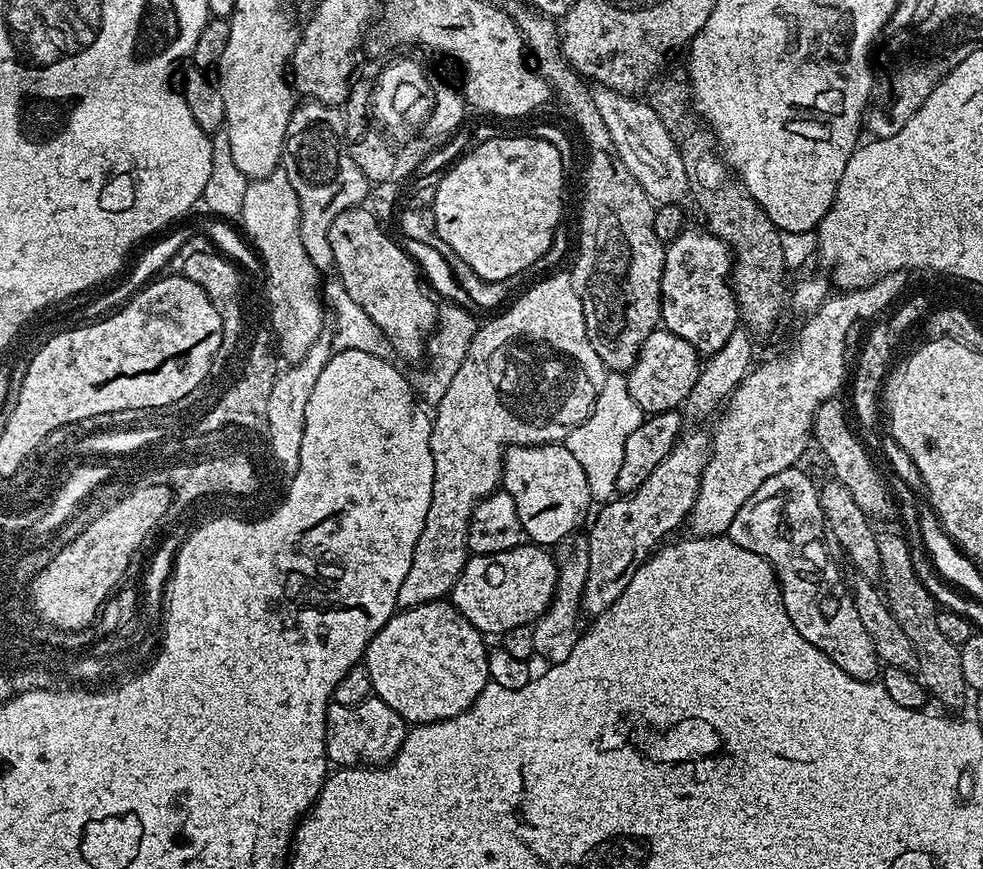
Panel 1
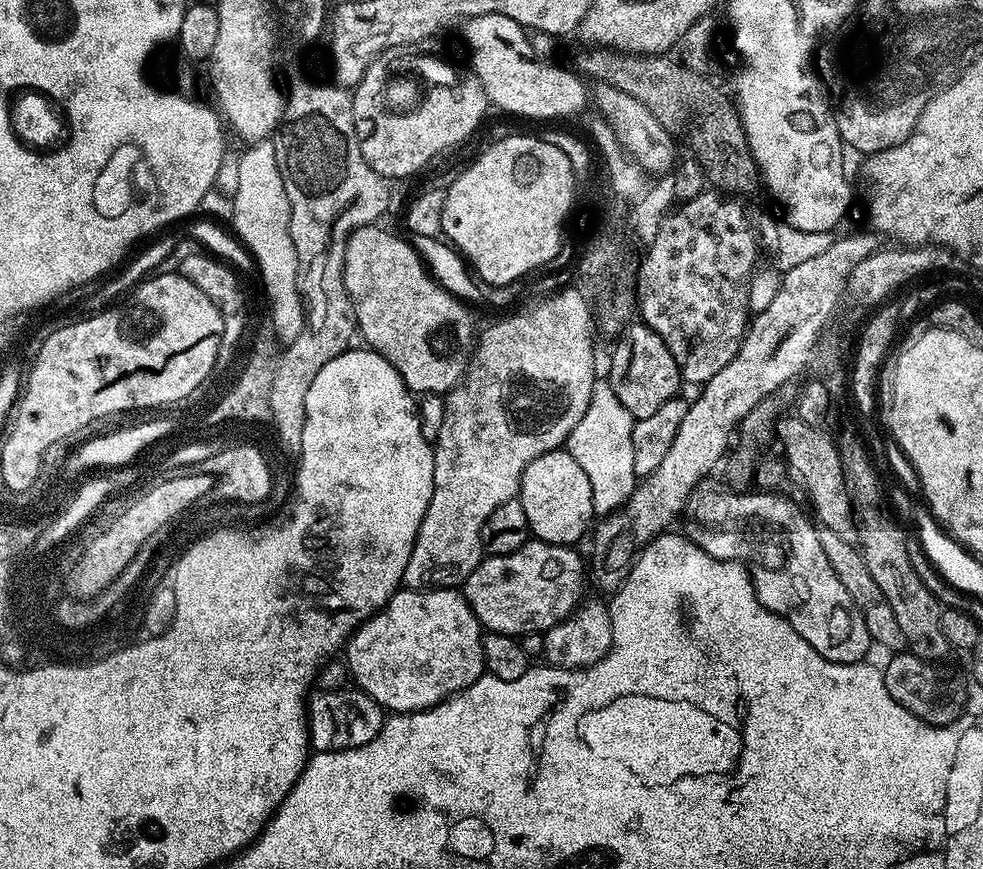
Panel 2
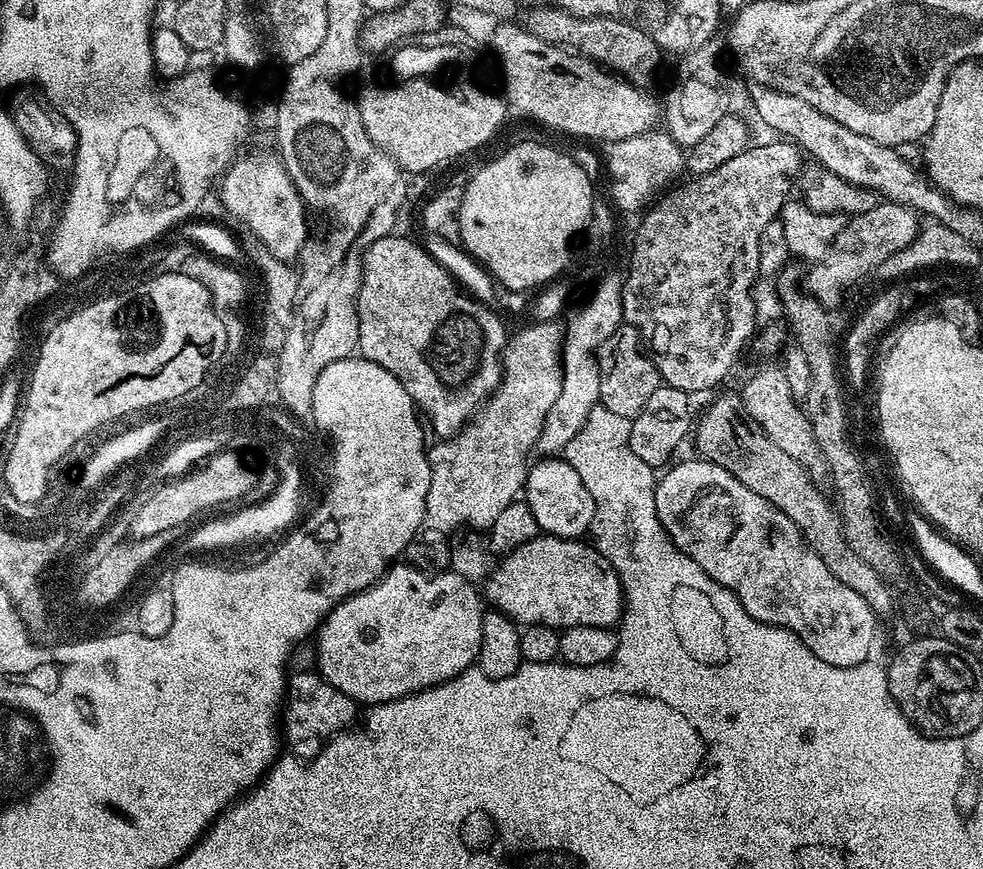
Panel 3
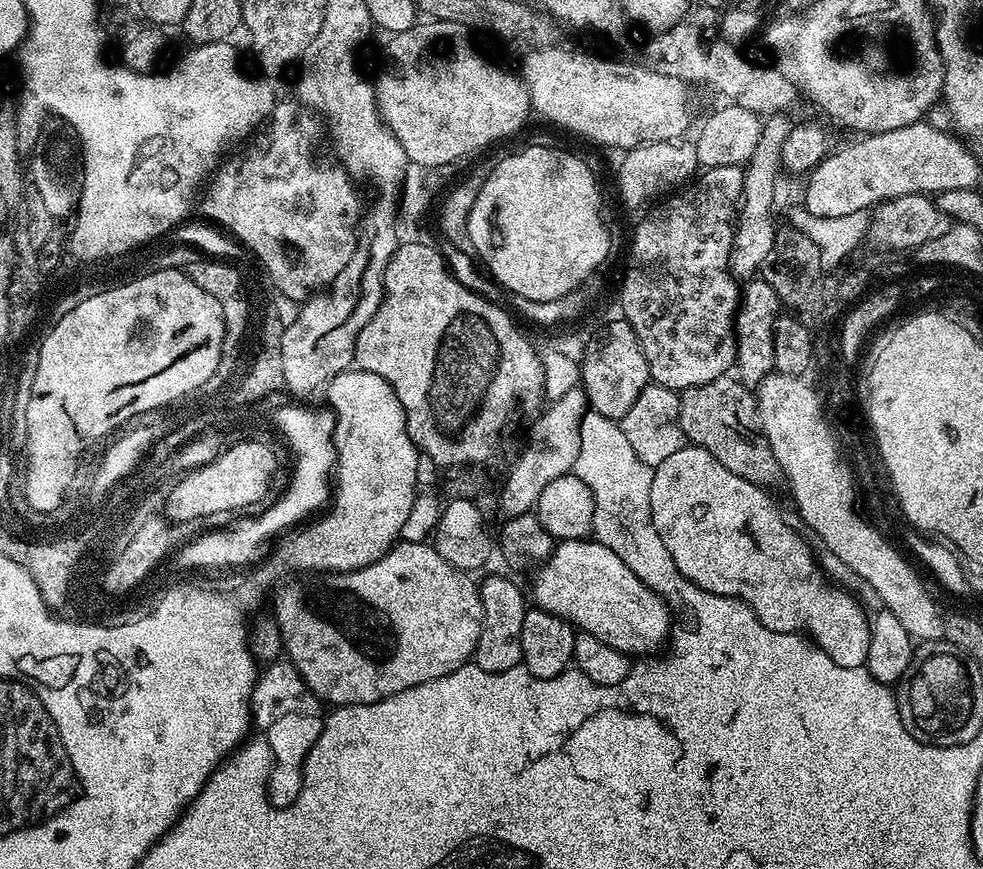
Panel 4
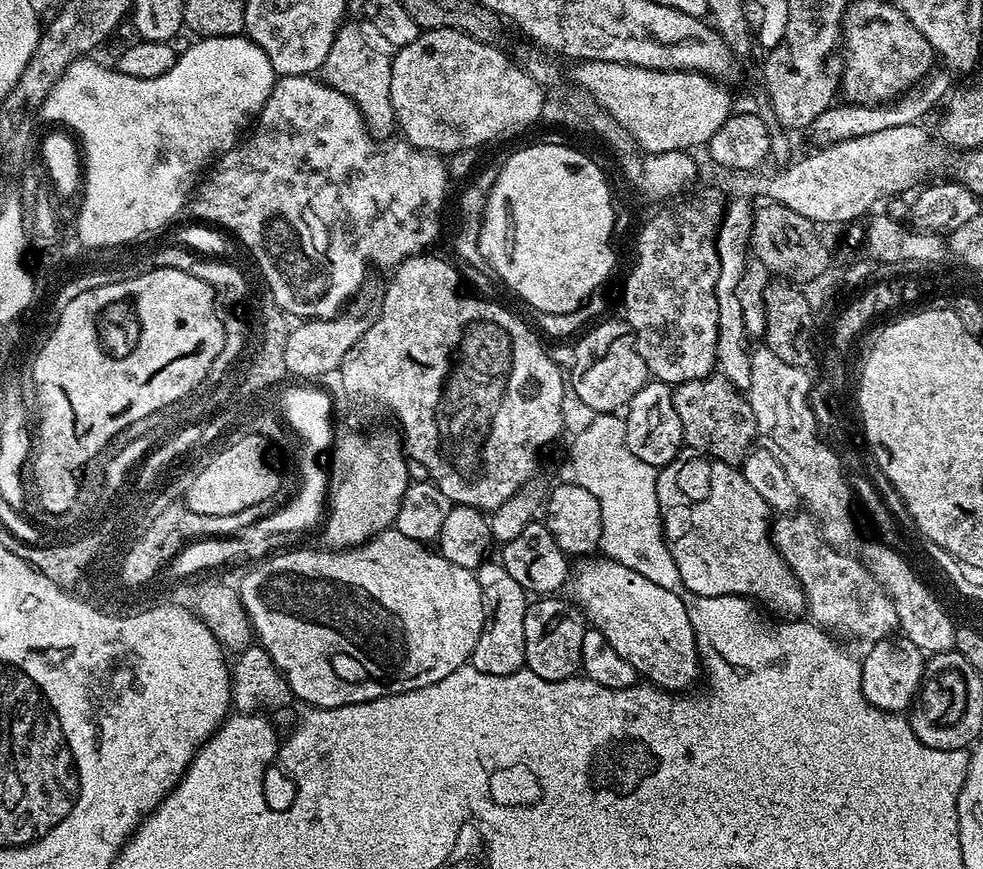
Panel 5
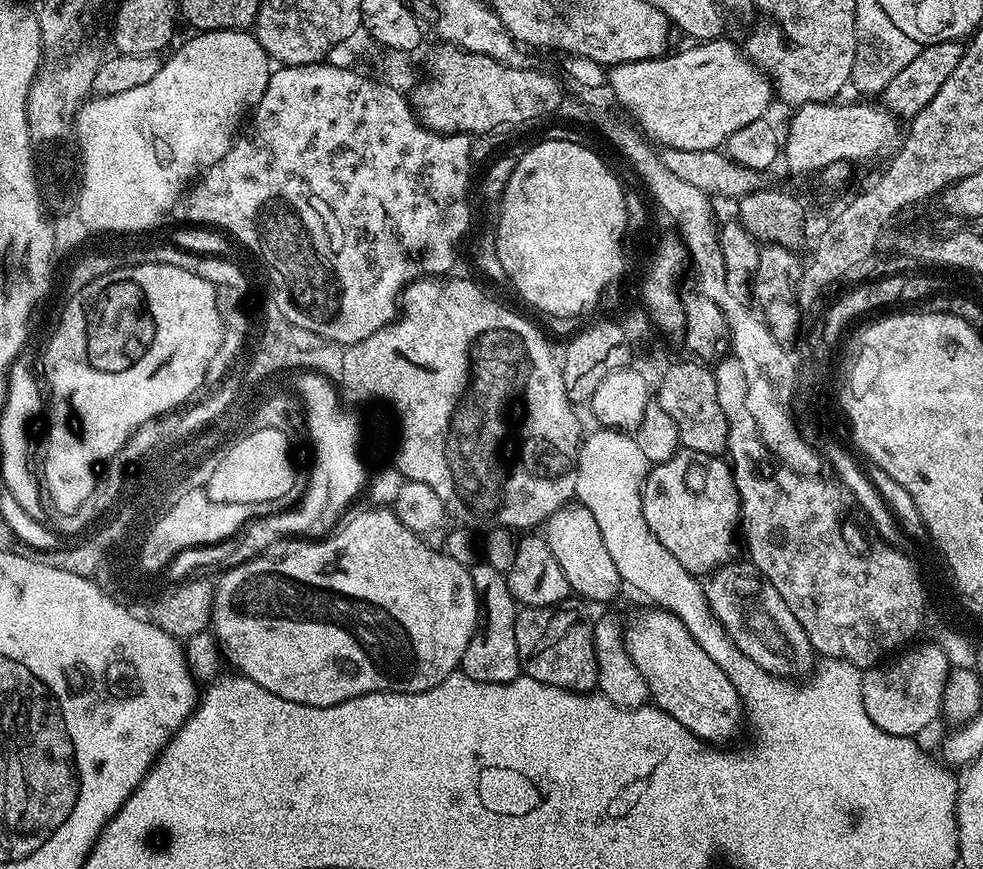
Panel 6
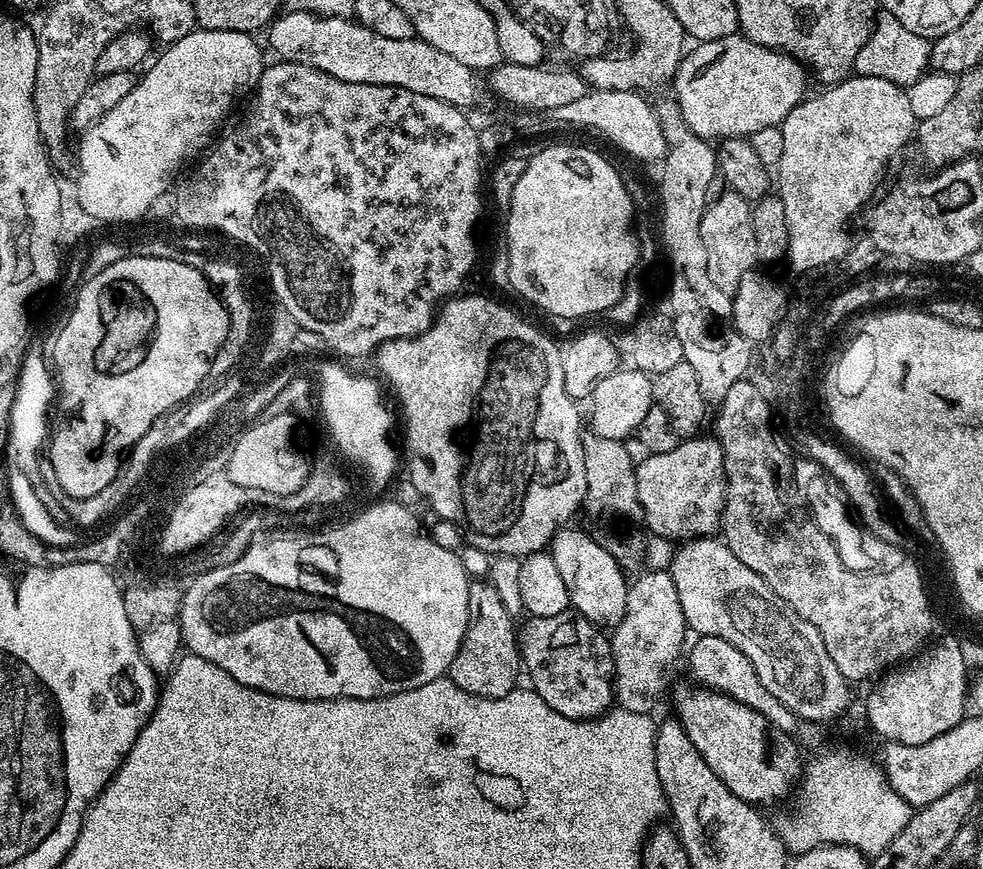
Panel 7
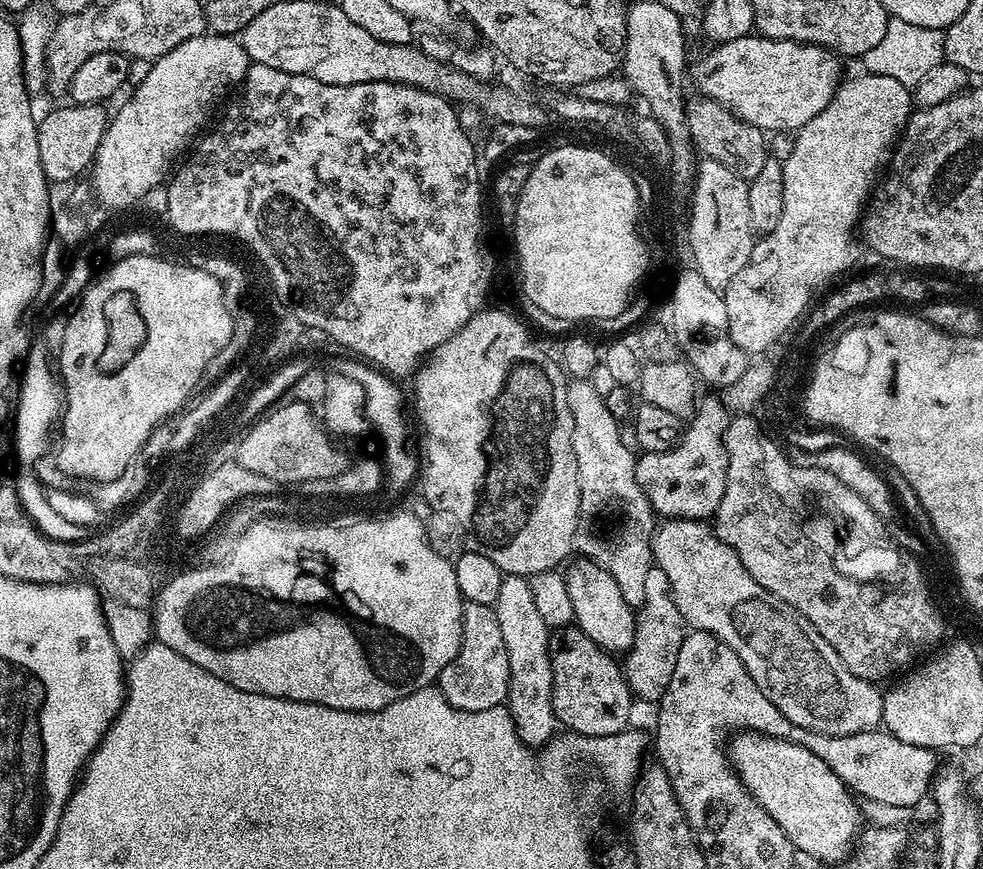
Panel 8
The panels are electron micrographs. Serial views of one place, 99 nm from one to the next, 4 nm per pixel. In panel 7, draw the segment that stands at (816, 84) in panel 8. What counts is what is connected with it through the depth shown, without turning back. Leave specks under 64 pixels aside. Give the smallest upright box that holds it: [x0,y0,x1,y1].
[670,34,809,142]

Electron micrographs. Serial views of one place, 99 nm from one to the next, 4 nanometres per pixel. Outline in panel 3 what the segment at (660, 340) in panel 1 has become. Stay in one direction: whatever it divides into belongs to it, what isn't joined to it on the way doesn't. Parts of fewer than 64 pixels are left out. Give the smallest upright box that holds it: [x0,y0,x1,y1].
[597,323,661,420]

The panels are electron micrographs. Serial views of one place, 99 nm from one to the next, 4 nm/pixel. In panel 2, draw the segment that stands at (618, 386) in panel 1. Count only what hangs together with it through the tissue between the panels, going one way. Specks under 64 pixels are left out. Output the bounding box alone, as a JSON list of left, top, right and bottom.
[566,382,638,513]

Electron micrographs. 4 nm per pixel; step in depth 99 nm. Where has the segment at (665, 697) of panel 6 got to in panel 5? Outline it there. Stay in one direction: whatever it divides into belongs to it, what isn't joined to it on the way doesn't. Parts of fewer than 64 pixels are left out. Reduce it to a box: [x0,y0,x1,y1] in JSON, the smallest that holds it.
[570,554,702,693]

